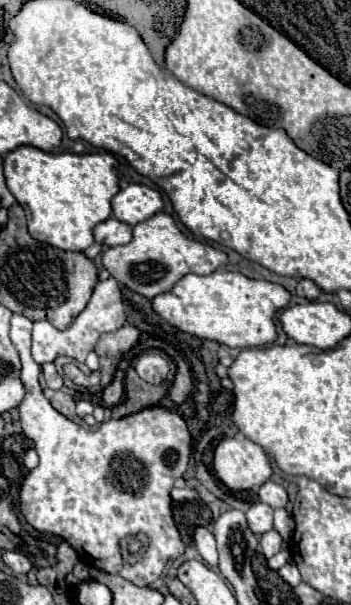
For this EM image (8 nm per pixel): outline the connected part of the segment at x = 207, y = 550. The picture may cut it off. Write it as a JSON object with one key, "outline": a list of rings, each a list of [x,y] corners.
{"outline":[[[197,527],[193,533],[193,543],[203,557],[205,563],[217,565],[217,547],[215,547],[215,537],[207,527]]]}

